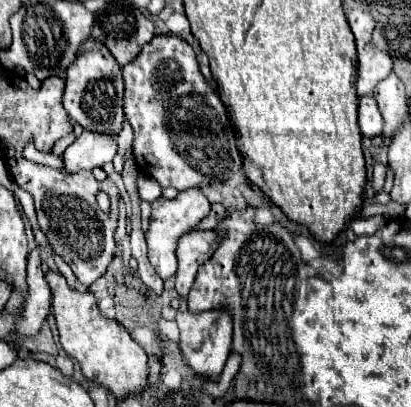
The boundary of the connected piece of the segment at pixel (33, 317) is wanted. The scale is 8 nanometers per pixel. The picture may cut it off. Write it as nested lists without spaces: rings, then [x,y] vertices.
[[[39,248],[31,250],[27,258],[26,273],[29,296],[27,296],[27,304],[23,304],[23,320],[17,324],[17,330],[23,336],[31,336],[41,328],[41,322],[47,318],[51,310],[51,292],[45,282],[45,274],[41,270]]]

